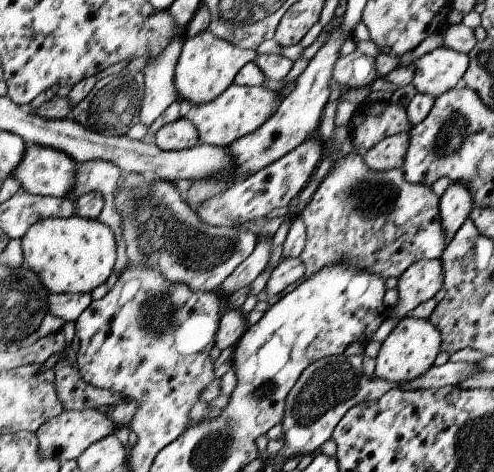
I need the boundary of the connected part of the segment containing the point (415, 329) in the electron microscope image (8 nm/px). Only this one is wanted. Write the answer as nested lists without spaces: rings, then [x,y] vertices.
[[[410,314],[406,315],[392,328],[391,332],[387,332],[376,358],[373,377],[384,378],[388,382],[396,382],[399,385],[417,379],[434,365],[436,356],[441,352],[441,342],[440,331],[429,320],[414,318]]]

